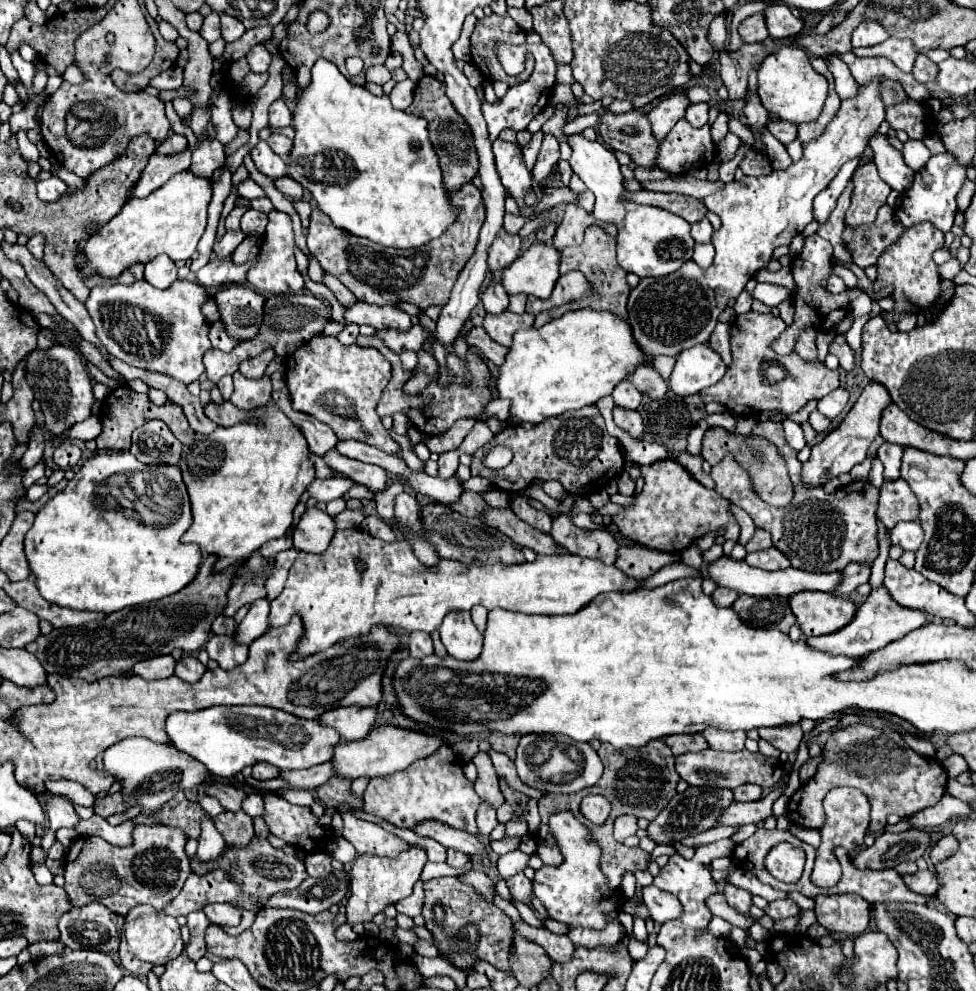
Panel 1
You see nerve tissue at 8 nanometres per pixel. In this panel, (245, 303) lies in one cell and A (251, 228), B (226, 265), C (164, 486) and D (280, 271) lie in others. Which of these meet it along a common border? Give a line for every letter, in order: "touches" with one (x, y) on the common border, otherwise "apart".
A: apart
B: touches (228, 285)
C: apart
D: touches (256, 289)

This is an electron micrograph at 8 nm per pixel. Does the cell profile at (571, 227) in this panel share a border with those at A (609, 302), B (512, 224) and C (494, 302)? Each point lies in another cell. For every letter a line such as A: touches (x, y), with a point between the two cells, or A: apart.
A: touches (583, 237)
B: apart
C: apart

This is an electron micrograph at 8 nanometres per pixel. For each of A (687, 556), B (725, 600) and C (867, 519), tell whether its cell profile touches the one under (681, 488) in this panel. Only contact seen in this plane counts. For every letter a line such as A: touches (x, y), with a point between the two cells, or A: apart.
A: touches (688, 546)
B: apart
C: touches (722, 496)

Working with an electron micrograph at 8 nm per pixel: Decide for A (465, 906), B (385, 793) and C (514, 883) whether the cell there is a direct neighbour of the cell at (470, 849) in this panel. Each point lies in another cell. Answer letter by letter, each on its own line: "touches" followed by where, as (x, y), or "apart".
A: apart
B: touches (446, 824)
C: apart

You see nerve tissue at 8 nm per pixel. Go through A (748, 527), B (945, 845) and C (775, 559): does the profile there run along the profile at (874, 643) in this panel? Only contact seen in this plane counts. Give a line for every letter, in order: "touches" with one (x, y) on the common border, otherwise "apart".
A: apart
B: apart
C: apart

